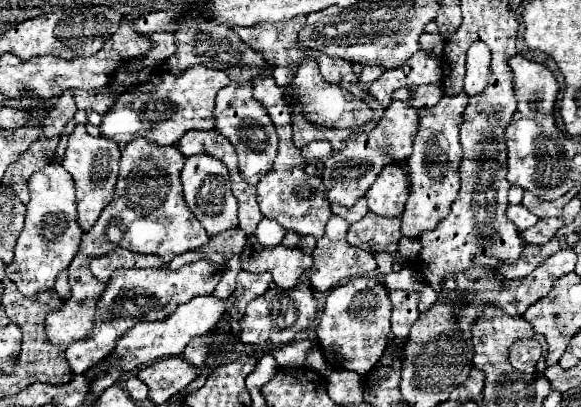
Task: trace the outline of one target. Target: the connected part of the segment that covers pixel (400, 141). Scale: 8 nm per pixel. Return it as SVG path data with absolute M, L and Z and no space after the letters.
M393 101L389 109L385 109L379 125L371 129L371 133L351 133L345 145L345 159L335 157L323 169L325 181L325 195L329 203L341 203L345 207L357 203L365 191L375 183L379 171L387 165L401 165L409 159L413 151L413 141L419 127L419 111L409 106L406 101Z

